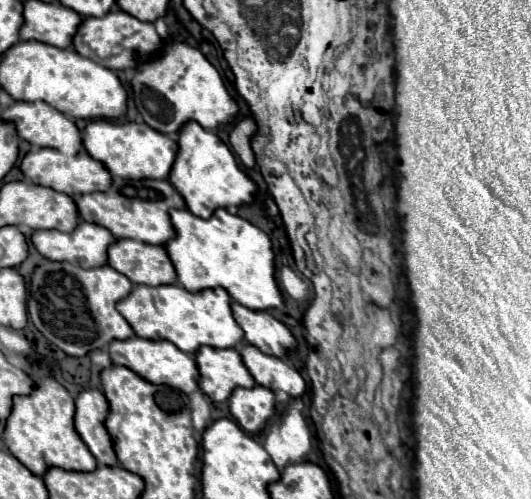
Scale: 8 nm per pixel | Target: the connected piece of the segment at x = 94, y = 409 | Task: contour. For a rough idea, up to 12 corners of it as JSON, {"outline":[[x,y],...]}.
{"outline":[[100,390],[76,398],[74,424],[98,464],[116,466]]}

